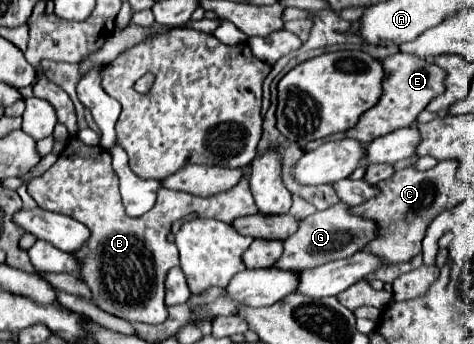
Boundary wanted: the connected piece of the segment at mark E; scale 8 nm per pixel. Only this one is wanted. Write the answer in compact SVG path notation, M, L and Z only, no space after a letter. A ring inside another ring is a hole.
M395 53L395 55L389 55L387 59L383 59L383 69L385 69L385 81L383 81L381 101L373 109L365 111L365 115L361 115L355 129L333 135L333 137L337 137L337 139L351 137L351 139L367 145L377 137L383 137L391 131L411 125L417 119L417 115L429 105L429 101L445 91L445 85L443 85L445 71L431 59L417 59L415 55Z

